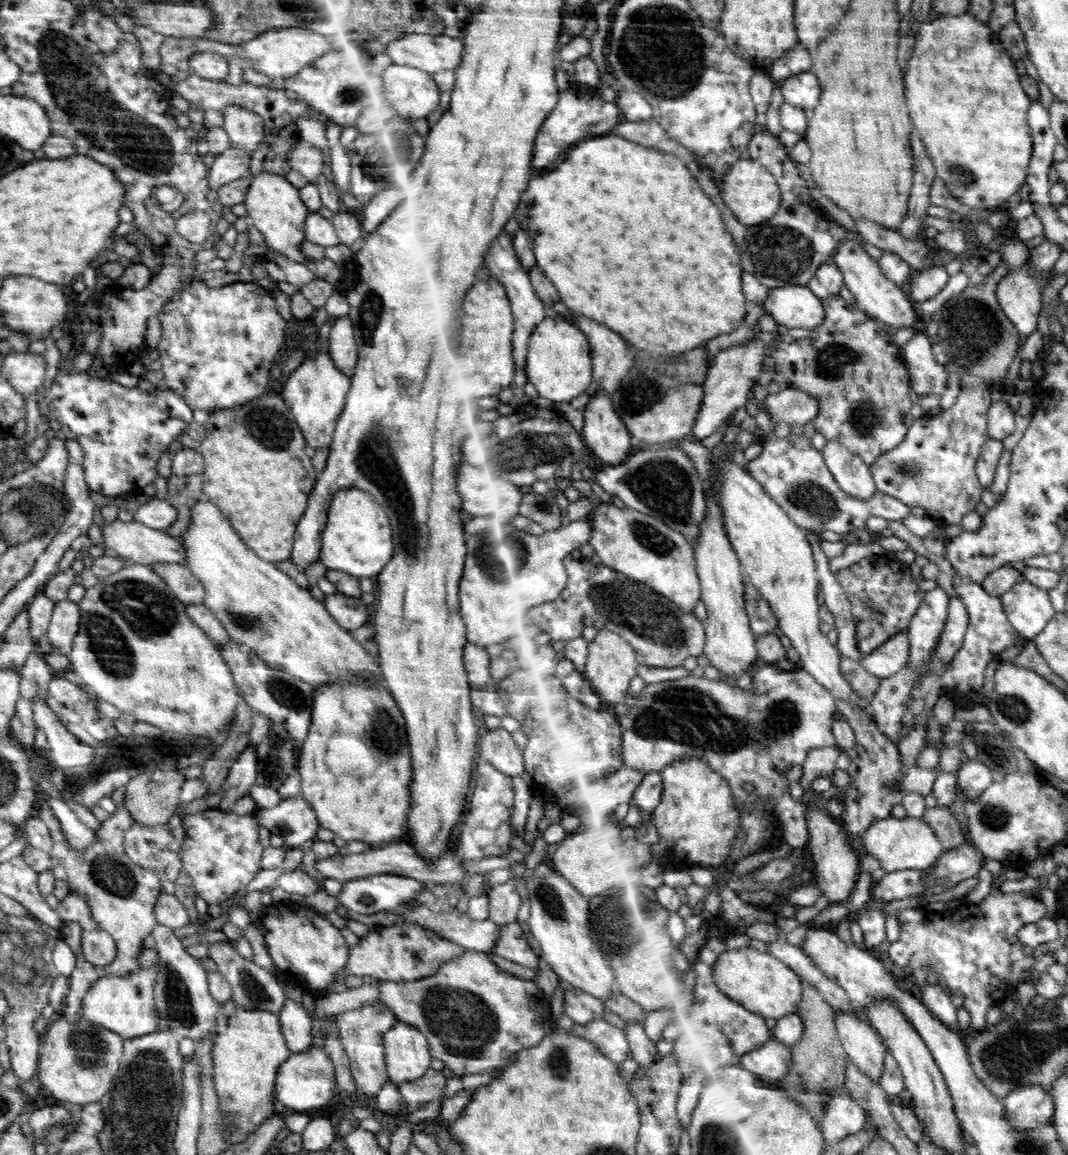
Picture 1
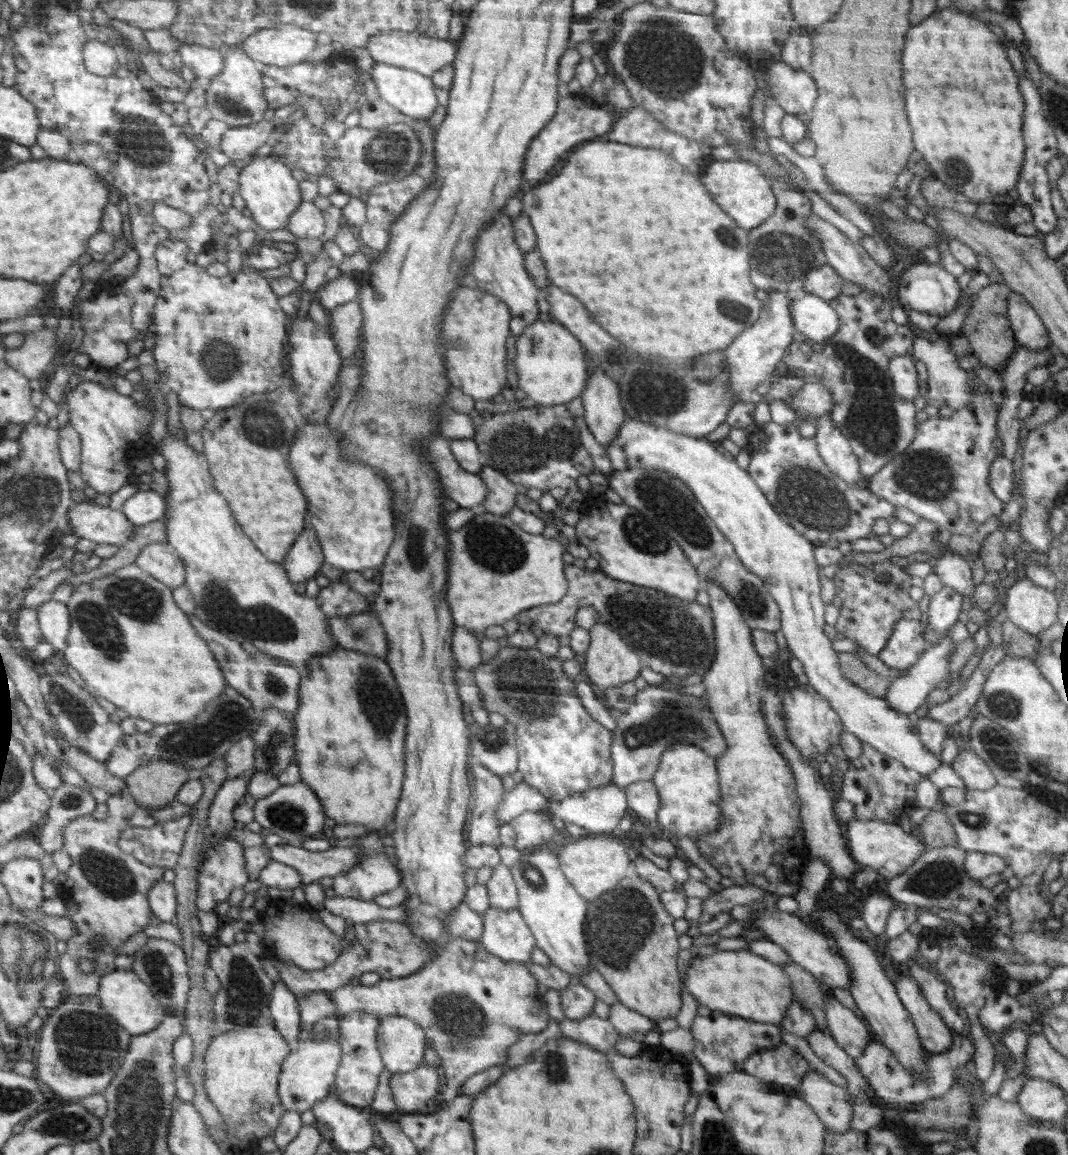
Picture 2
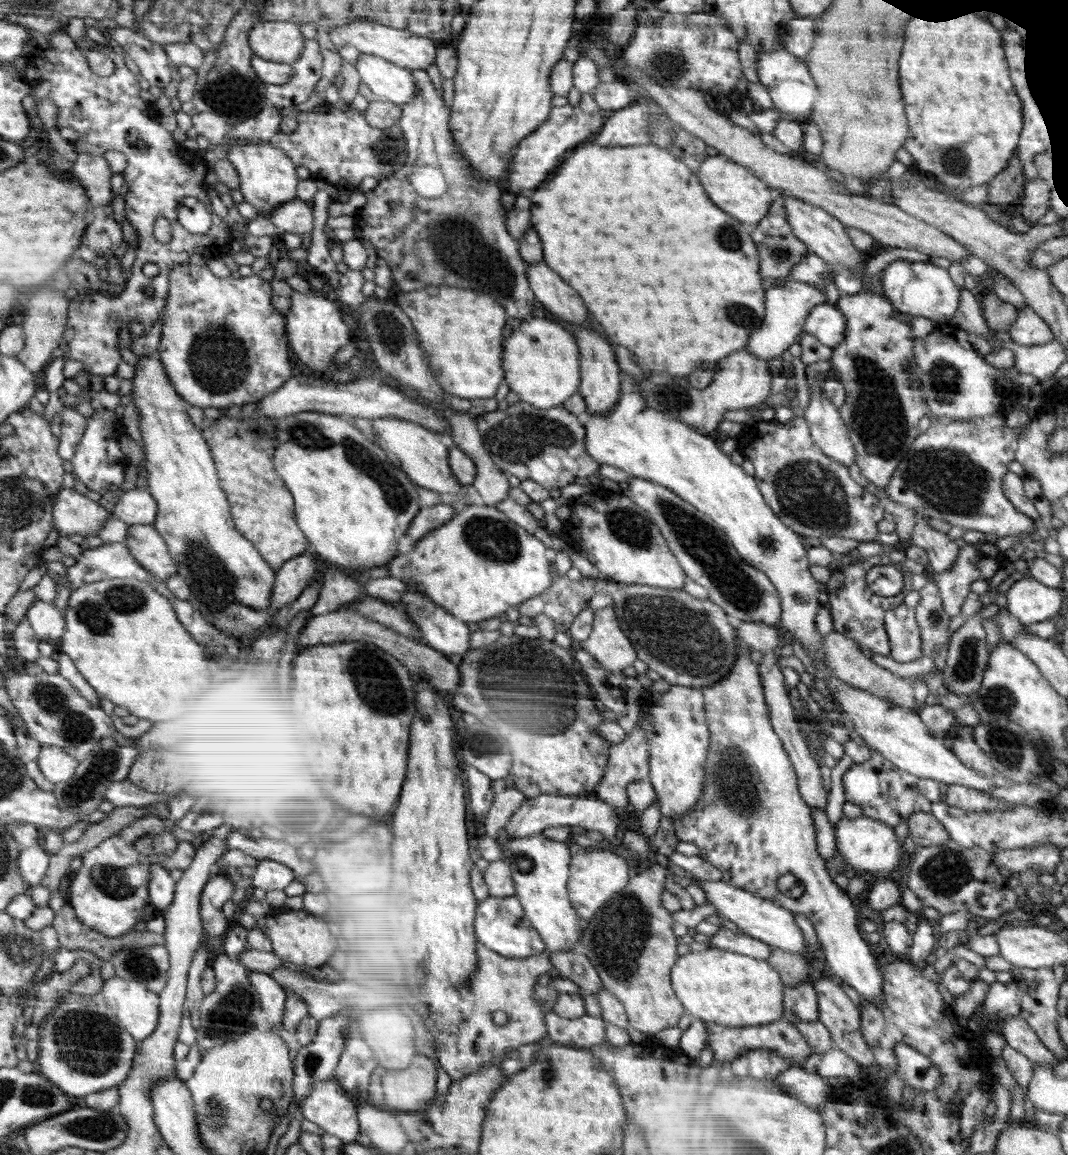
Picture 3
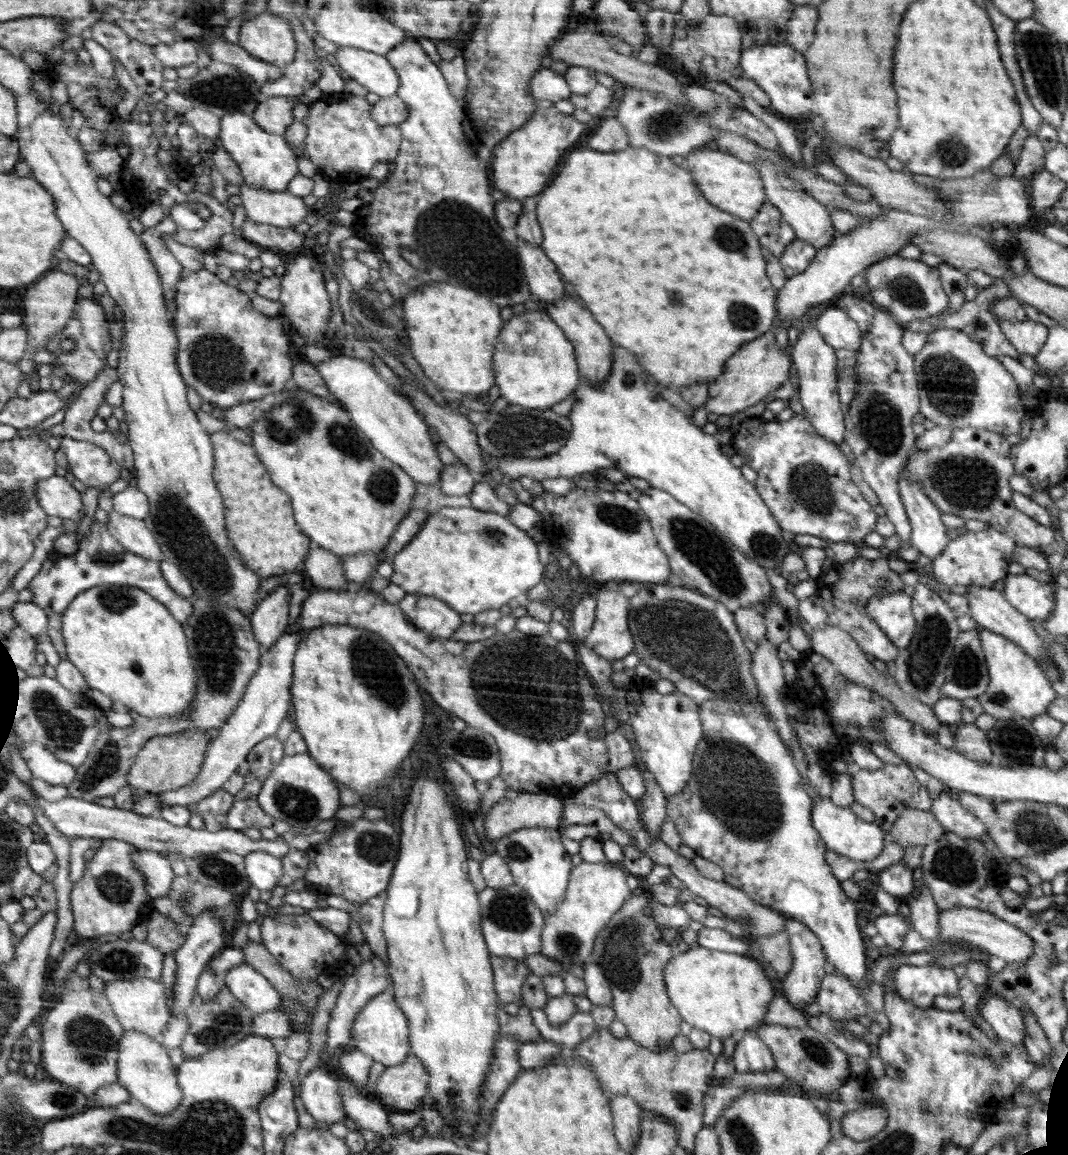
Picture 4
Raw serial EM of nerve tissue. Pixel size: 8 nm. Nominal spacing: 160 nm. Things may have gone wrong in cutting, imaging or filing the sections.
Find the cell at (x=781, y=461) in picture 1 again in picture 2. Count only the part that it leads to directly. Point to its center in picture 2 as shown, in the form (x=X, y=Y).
(x=818, y=504)

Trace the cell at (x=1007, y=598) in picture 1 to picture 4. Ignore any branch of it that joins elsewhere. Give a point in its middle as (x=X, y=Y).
(x=1035, y=600)

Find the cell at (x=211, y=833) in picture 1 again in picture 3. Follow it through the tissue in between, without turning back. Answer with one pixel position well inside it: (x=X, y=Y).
(x=220, y=889)

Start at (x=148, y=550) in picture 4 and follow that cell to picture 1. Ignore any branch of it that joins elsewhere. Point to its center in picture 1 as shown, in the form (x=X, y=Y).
(x=183, y=583)

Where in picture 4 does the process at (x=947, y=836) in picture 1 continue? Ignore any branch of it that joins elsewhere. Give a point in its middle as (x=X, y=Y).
(x=914, y=828)

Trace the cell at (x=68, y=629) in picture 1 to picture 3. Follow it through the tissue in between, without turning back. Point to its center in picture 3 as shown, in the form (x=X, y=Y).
(x=49, y=624)

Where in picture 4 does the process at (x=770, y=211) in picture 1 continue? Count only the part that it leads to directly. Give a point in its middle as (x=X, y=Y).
(x=735, y=187)

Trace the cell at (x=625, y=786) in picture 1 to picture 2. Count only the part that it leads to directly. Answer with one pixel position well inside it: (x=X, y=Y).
(x=600, y=811)

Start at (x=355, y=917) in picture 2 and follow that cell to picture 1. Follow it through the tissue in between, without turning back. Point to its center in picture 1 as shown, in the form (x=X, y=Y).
(x=478, y=936)

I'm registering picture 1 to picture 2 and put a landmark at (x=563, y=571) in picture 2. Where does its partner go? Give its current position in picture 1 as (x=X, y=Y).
(x=561, y=567)

